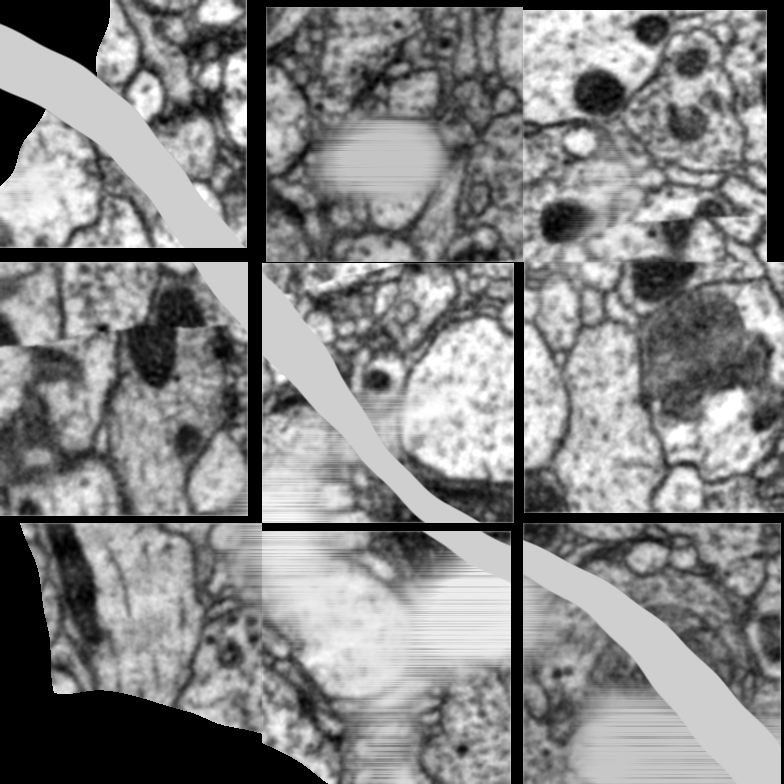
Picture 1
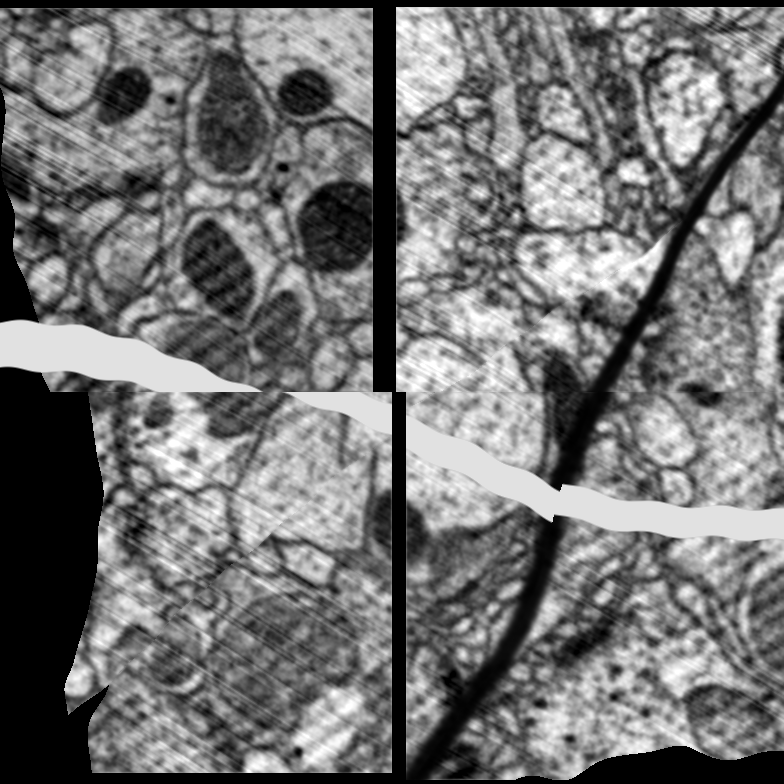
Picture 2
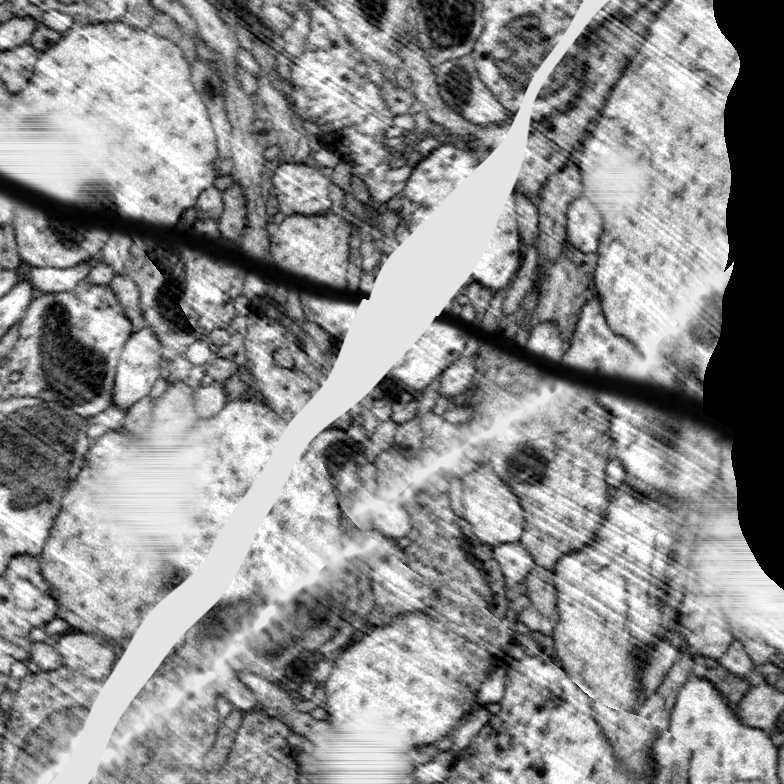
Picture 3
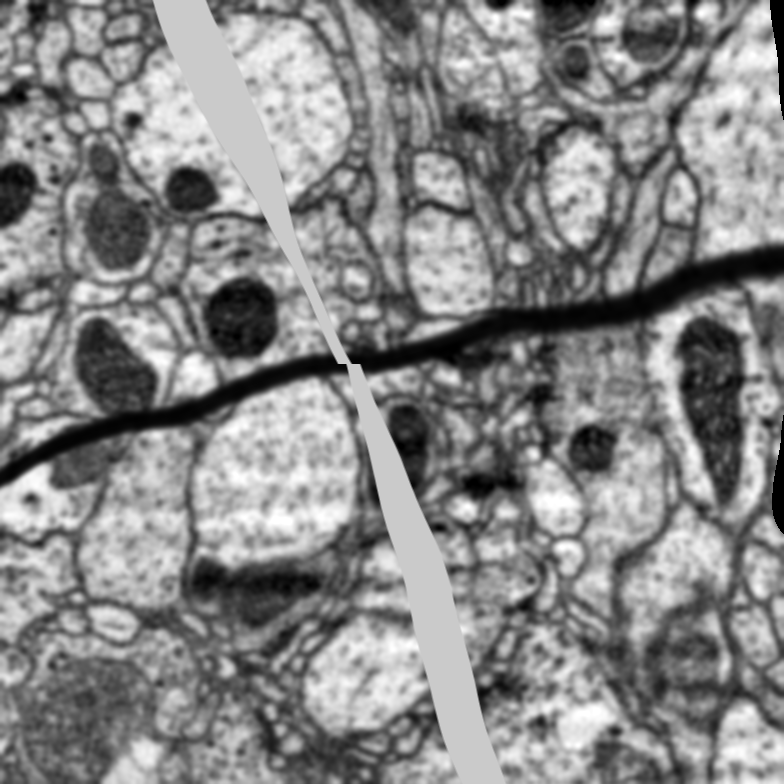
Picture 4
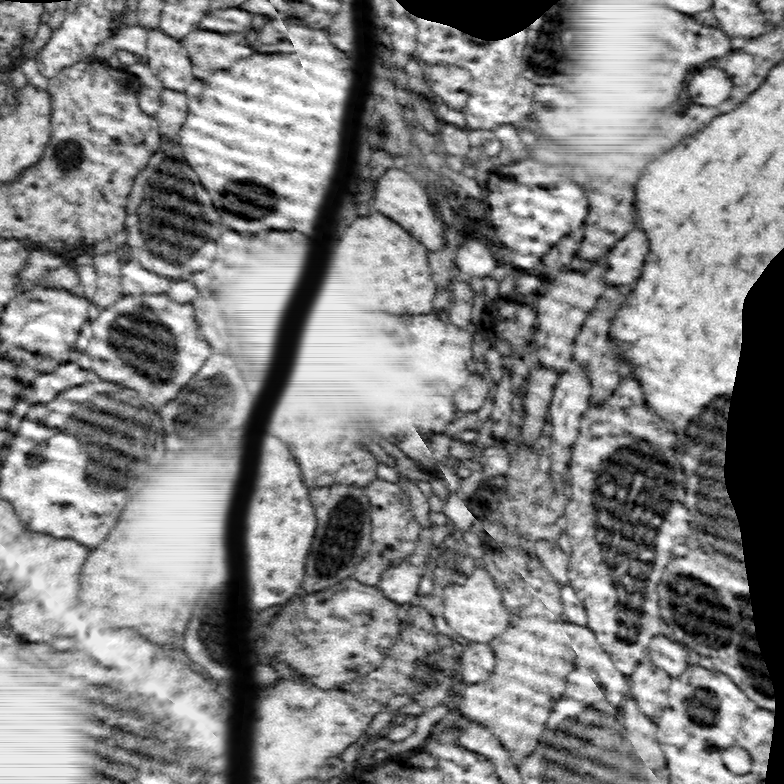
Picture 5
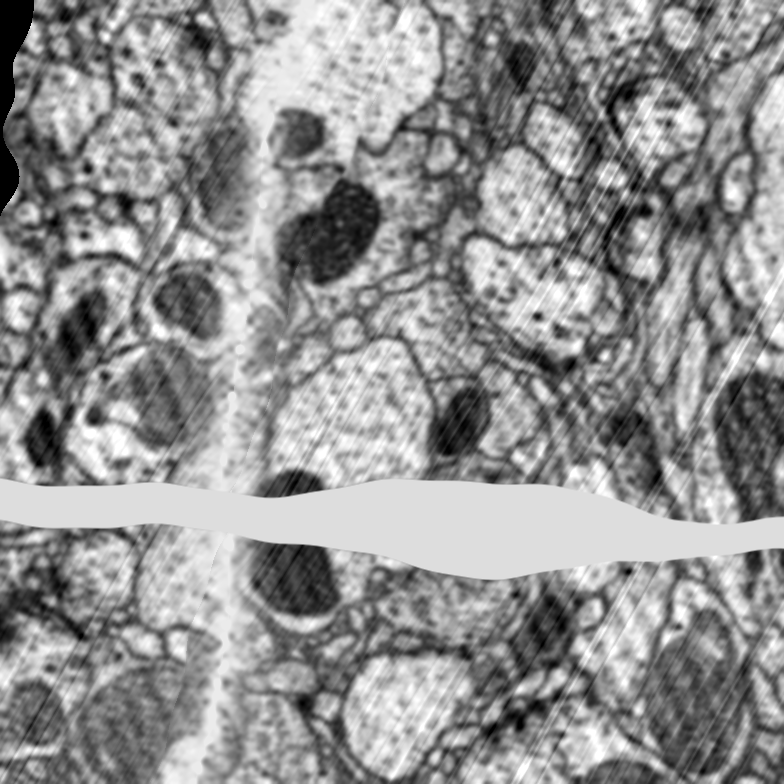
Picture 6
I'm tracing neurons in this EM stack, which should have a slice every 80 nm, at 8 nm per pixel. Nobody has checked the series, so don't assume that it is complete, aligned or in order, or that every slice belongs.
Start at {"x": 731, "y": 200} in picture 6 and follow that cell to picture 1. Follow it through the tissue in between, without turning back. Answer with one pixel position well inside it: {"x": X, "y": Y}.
{"x": 145, "y": 98}

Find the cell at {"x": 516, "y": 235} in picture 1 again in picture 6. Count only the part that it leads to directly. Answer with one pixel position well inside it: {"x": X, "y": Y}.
{"x": 350, "y": 222}

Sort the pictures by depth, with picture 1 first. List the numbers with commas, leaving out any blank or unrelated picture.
1, 3, 4, 2, 5, 6

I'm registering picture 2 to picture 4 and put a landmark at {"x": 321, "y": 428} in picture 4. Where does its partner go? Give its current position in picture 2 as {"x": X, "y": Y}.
{"x": 495, "y": 369}

